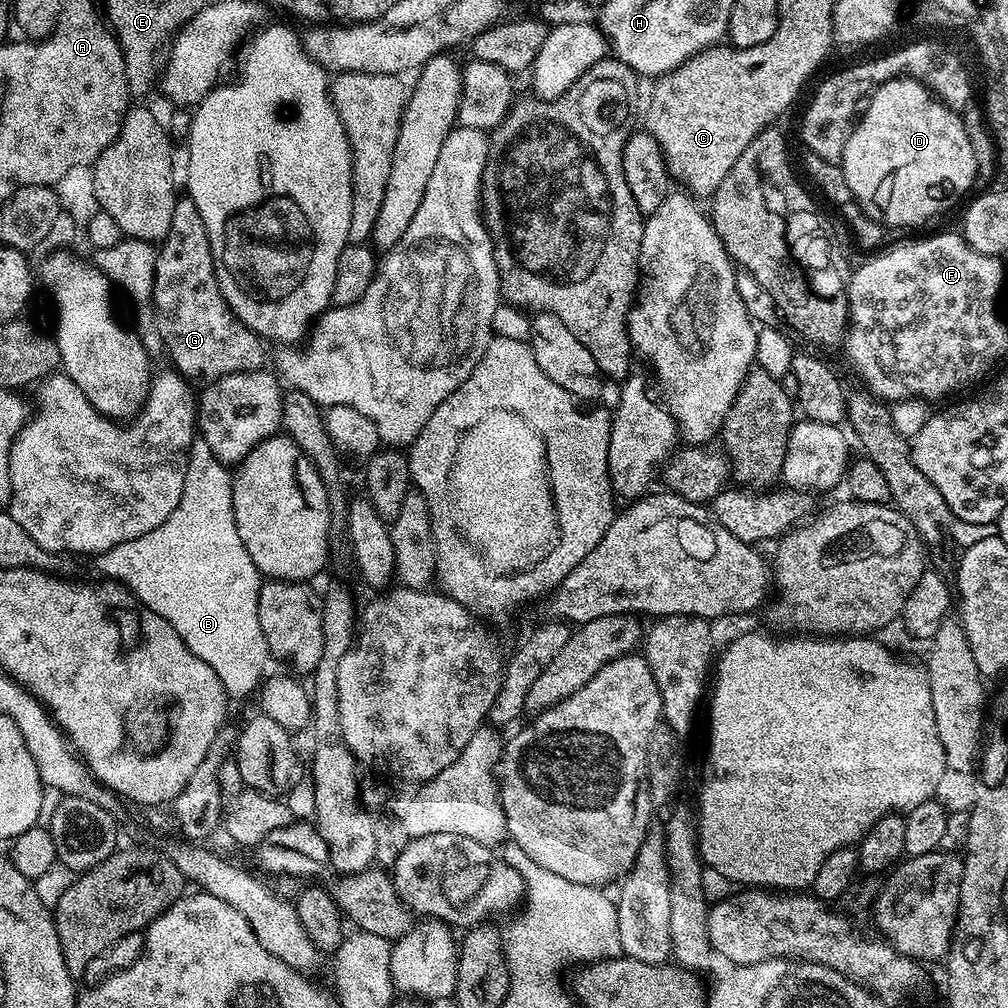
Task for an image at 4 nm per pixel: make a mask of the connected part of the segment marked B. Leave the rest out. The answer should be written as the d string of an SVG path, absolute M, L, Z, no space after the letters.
M201 438L193 439L188 450L188 469L184 475L182 498L178 506L162 526L142 534L131 544L95 553L96 568L101 577L128 587L143 607L156 617L166 618L173 633L194 650L194 654L218 674L218 682L233 701L240 700L259 689L265 679L264 667L270 661L266 634L262 634L262 622L258 618L258 594L262 577L254 566L246 546L242 546L242 534L238 534L238 522L234 522L234 498L229 465L223 464Z

